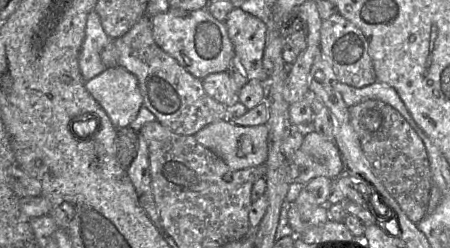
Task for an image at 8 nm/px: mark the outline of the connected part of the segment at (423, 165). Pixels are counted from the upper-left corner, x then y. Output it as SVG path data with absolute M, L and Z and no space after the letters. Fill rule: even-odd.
M365 100L348 108L364 156L378 181L414 223L428 214L432 178L426 147L406 119L381 100Z

